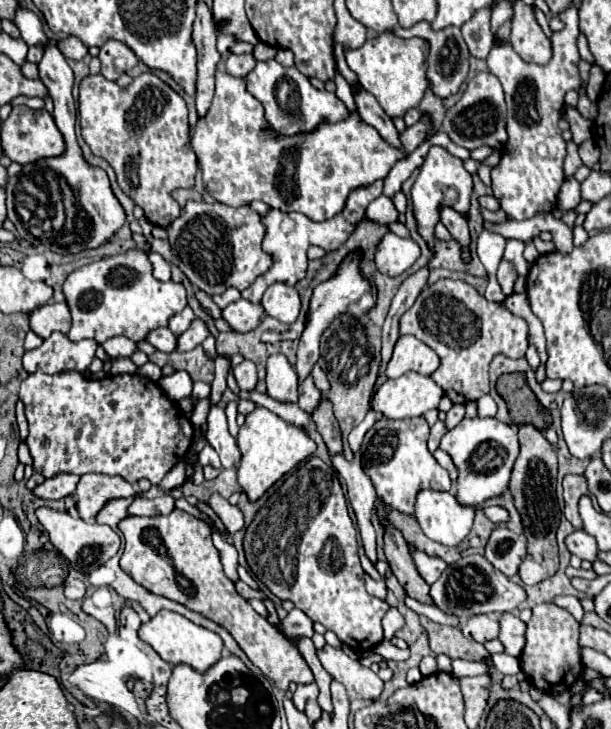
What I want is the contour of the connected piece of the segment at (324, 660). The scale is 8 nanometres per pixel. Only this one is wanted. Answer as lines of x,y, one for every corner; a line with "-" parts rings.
324,645
316,651
316,655
332,679
346,687
350,699
378,699
382,693
382,679
368,667
362,667
358,661
350,659
342,649

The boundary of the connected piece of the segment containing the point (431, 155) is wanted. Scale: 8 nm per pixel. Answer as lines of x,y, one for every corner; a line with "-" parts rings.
432,147
424,159
424,165
420,169
420,175
412,187
412,205
414,205
414,215
418,221
420,235
432,245
434,241
434,225
438,223
438,209
442,205
454,207
458,213
466,213
470,205
470,193
472,193
472,175
462,167
462,161
452,157
446,149
442,147

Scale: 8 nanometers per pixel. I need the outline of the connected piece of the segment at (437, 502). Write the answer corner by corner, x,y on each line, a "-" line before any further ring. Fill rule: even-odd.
422,489
418,495
416,495
416,505
414,505
414,515
424,531
426,537
430,537
432,541
438,541
442,545
458,545
470,531
472,527
472,521
474,521
474,515
476,515
476,507
466,507
466,505
460,505
456,501
456,497
448,491
444,493
436,493
432,489

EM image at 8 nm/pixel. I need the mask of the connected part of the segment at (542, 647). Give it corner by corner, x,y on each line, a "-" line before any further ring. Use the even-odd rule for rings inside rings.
542,603
532,609
532,619
526,623
526,645
520,655
520,667
528,681
548,693
558,695
568,691
576,679
582,677
582,657
580,645
576,643
578,621
564,609
556,607
554,603

